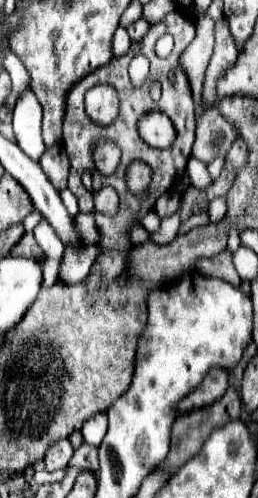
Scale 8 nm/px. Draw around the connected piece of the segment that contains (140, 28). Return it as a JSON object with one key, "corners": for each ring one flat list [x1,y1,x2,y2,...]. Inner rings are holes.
{"corners":[[145,19,135,21,133,25,127,27,127,33,129,33,131,41,141,41,141,39,145,37,145,33,147,33,147,21,145,21]]}

